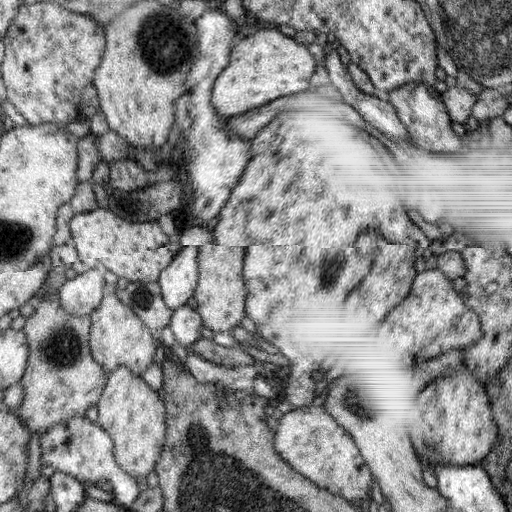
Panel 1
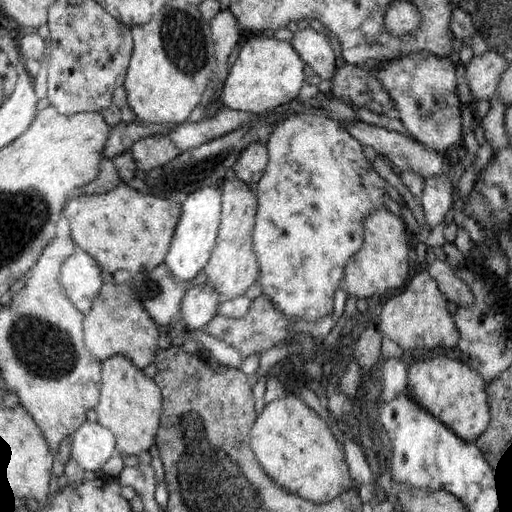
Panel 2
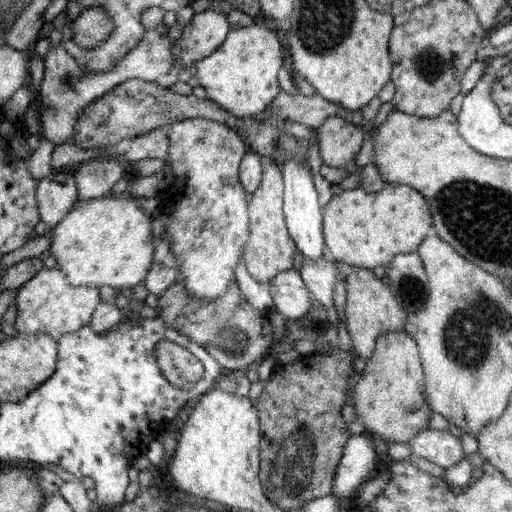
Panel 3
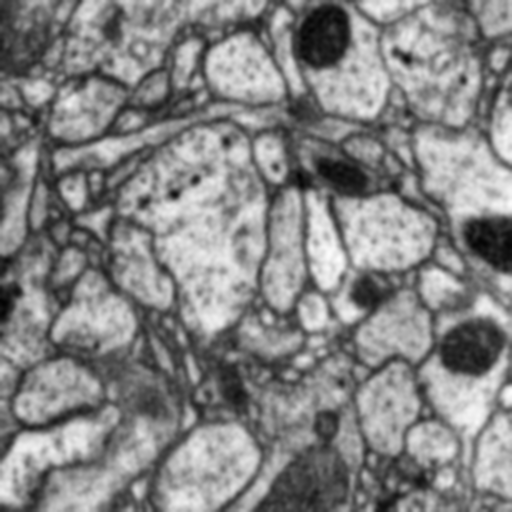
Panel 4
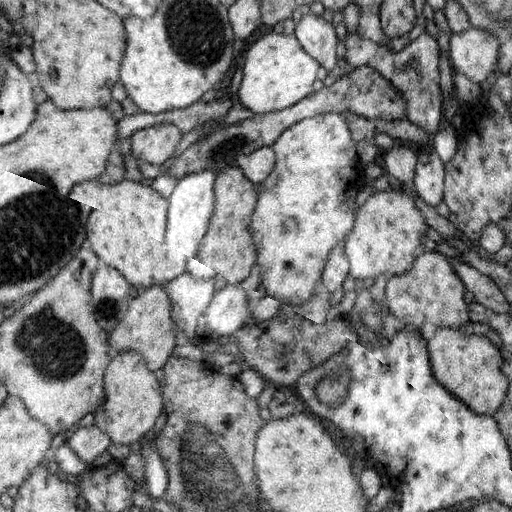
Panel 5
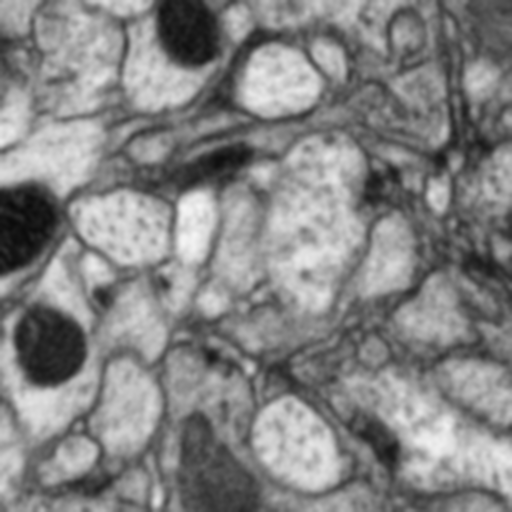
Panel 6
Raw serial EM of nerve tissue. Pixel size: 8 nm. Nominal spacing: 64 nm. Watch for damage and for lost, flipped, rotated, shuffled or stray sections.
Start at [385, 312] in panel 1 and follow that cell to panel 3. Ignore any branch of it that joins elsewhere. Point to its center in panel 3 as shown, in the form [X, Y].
[100, 240]

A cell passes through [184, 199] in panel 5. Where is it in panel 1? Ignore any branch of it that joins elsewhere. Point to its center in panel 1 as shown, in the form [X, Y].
[176, 283]

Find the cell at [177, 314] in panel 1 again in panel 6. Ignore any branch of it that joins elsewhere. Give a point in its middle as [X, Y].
[214, 302]

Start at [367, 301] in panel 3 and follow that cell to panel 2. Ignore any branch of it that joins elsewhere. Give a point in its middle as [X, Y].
[119, 324]

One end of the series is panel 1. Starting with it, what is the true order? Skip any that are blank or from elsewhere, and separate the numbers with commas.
1, 4, 2, 6, 5, 3

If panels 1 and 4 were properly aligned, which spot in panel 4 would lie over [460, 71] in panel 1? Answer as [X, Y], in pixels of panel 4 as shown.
[34, 68]

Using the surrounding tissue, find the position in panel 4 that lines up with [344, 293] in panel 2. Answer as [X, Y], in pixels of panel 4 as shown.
[169, 300]

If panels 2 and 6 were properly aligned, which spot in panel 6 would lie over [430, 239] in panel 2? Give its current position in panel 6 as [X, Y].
[433, 239]

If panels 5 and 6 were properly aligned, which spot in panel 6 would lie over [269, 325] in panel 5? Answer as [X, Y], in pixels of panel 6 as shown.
[263, 310]

